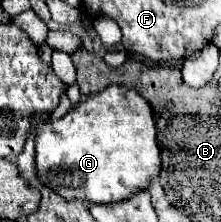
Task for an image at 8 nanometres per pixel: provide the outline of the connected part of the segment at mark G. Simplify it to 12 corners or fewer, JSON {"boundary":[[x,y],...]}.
{"boundary":[[107,86],[43,122],[37,174],[123,202],[161,172],[153,108]]}

